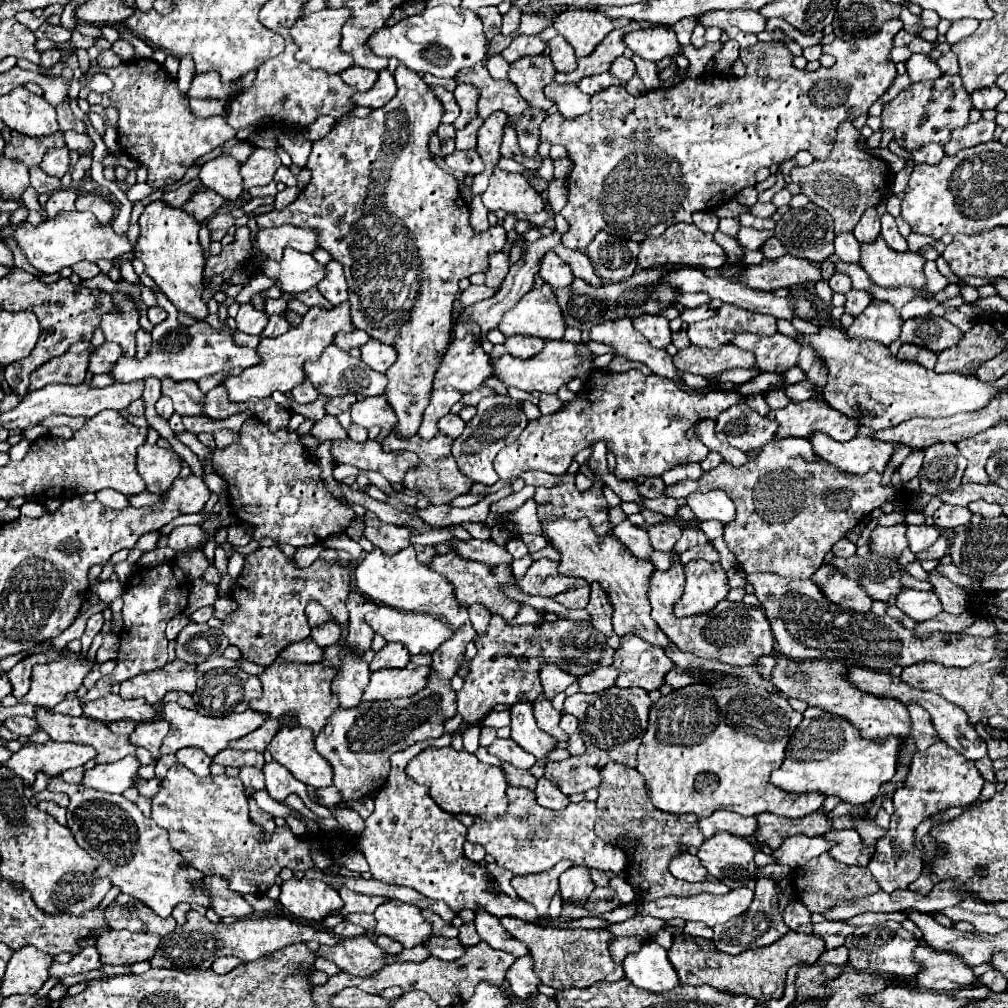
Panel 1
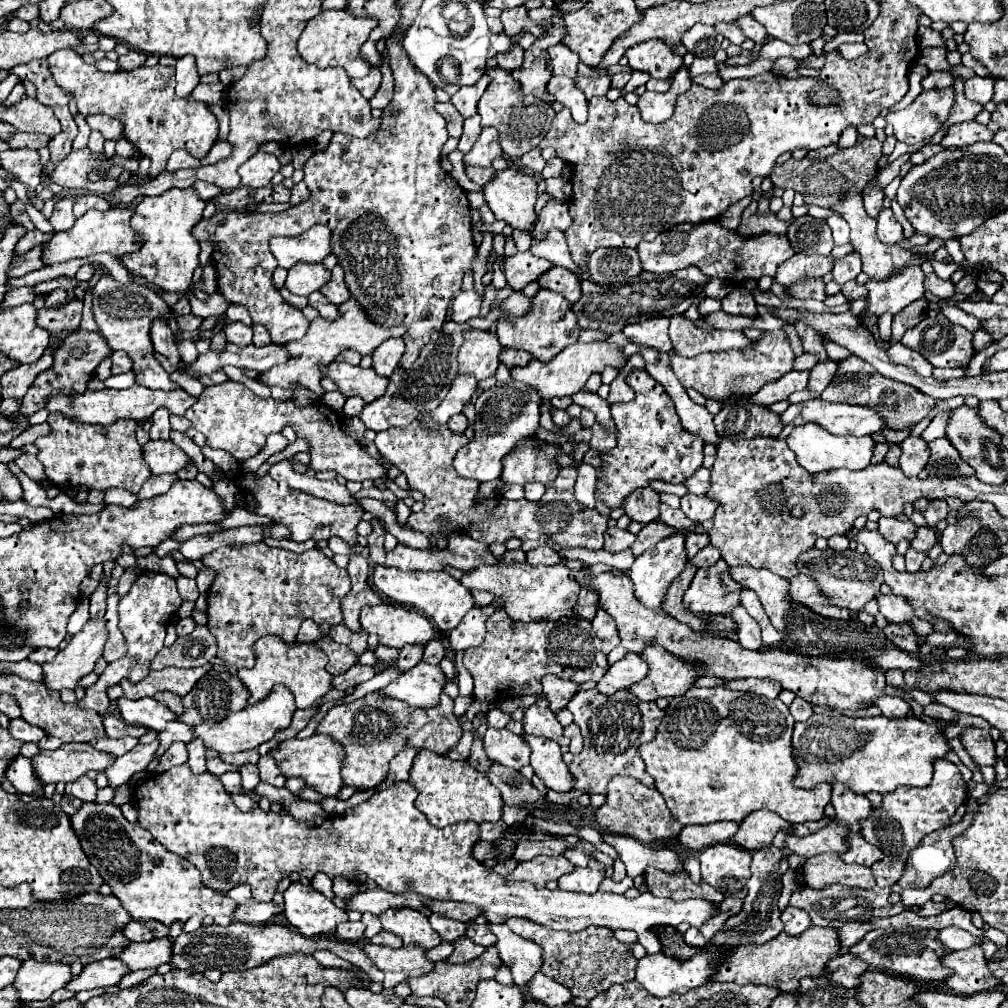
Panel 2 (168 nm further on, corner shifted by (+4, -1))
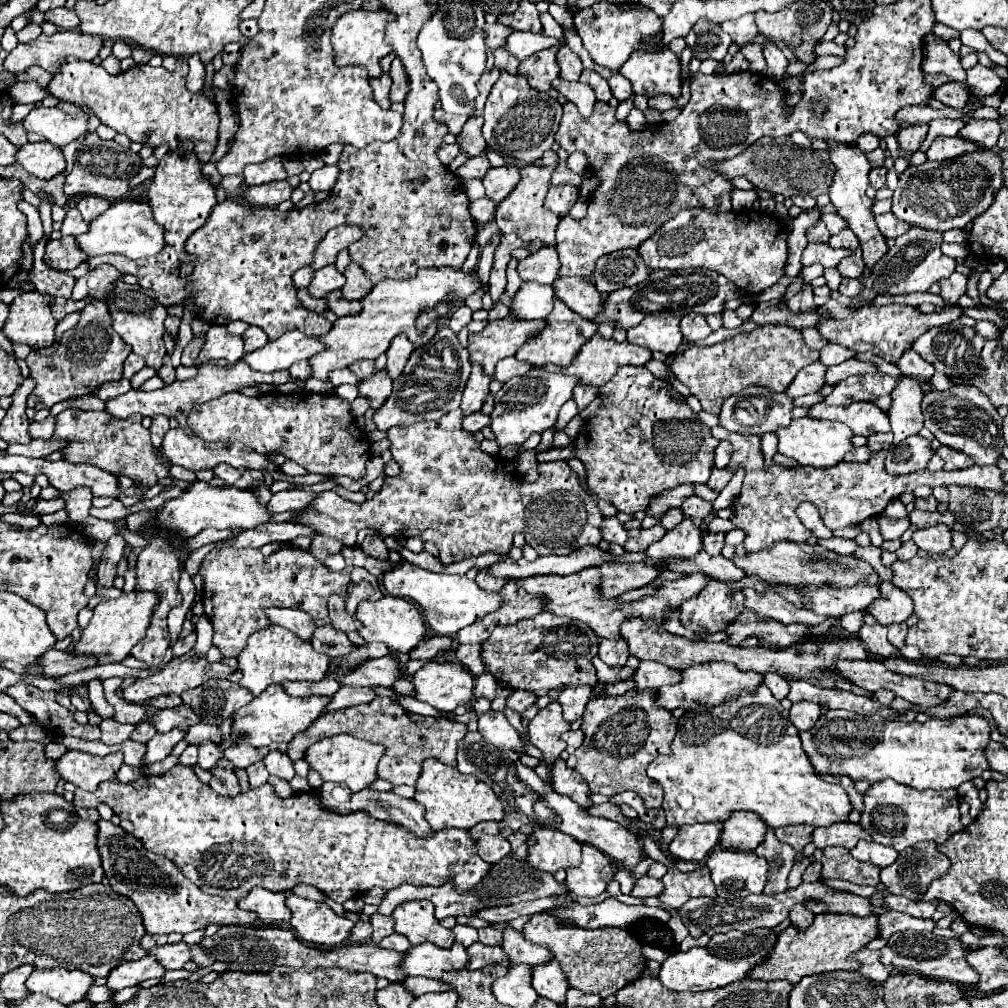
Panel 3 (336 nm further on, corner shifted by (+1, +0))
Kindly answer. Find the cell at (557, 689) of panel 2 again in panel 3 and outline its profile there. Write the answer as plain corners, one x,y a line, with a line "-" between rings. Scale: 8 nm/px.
569,686
569,688
561,690
557,700
563,706
563,718
569,724
579,720
585,712
585,706
587,706
589,698
591,698
591,688
589,686

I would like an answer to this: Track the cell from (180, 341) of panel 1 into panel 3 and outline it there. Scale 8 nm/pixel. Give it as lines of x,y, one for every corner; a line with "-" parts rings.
291,330
285,332
279,340
269,342
265,348
259,348
251,354
243,356
243,362
247,362
251,368
259,372
277,372
287,370
291,364
309,360
311,356
325,350
325,344
319,342
317,336
307,336
303,332

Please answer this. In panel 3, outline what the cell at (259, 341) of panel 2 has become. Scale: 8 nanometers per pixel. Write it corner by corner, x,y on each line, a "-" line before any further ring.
247,328
247,332
241,336
243,338
243,344
245,344
245,354
253,352
253,350
259,350
267,344
267,334
261,330
261,328

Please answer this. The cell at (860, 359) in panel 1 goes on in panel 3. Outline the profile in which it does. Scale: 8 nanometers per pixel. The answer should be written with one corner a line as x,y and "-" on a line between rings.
863,374
863,376
849,376
835,384
835,390
823,400
825,404
837,404
837,406
849,406
851,402
867,400
877,404
883,412
889,408
889,394
891,388
895,388
897,380
887,374

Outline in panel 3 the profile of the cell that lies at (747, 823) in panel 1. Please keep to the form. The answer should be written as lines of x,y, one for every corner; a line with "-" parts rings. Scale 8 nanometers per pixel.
707,822
695,826
683,826
669,844
669,854
679,860
701,862
719,844
721,824

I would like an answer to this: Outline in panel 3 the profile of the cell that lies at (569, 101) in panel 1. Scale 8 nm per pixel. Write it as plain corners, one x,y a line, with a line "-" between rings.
557,78
555,80
555,90
559,90
569,102
573,102
581,116
589,116
593,112
593,106
595,106
595,92
591,86
583,84
583,82
567,82
563,78

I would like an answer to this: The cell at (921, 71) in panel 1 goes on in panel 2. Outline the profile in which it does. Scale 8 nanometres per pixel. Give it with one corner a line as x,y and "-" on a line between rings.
930,71
922,79
924,89
942,89
942,87
952,87
952,75
948,71

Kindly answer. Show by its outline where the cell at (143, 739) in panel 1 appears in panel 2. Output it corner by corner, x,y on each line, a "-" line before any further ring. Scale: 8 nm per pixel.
170,721
170,723
166,725
166,729
158,733
158,743
160,743
160,745
158,745
156,753
154,753
154,759
160,759
162,753
164,753
174,741
188,743
188,741
192,741
192,739
194,739
194,737
192,737
192,729
190,729
186,723

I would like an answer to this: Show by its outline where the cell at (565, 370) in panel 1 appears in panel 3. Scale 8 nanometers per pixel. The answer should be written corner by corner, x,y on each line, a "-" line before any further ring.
599,332
583,346
583,352
575,356
573,364
569,368
557,368
557,366
543,366
543,370
563,372
563,374
575,374
579,376
581,384
591,386
603,386
611,376
617,372
619,366
633,364
633,366
645,366
651,360
651,350
643,346
635,346
629,342
615,342
613,338
603,338

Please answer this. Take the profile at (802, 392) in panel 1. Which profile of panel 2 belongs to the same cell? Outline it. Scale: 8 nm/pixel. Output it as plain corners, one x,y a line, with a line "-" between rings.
826,361
826,363
820,363
816,365
812,371
810,371
810,381
808,381
808,391
820,395
826,385
830,383
832,375
836,373
836,363
834,361

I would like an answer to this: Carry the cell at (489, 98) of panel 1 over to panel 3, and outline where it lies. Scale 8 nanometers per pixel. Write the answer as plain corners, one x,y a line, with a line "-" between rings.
501,72
499,80
491,88
483,114
483,136
487,140
487,148
501,154
503,158
515,158
533,164
537,158
543,156
545,150
551,148
553,136
561,122
561,114
563,106
549,94
533,90
527,78

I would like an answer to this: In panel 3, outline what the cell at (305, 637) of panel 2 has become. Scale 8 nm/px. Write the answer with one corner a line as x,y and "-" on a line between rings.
267,608
265,610
265,616
269,618
271,624
283,626
289,632
297,634
299,638
303,638
303,640
311,640
311,636
313,636
315,622
305,612
291,610
291,608

